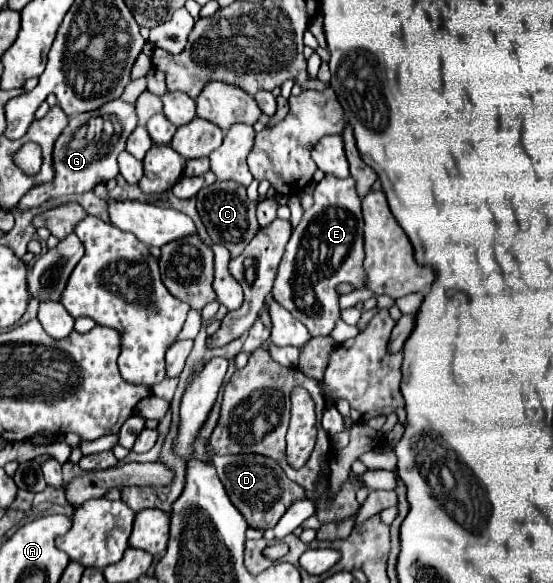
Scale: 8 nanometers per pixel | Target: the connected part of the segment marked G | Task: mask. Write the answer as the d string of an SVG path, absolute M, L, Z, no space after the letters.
M113 99L95 111L79 113L71 117L67 129L61 133L53 149L55 179L47 185L37 185L35 189L27 191L25 197L19 201L19 207L31 209L47 201L49 197L85 193L85 191L91 191L97 183L113 179L119 173L117 155L125 149L125 141L135 127L137 127L135 105L123 99Z

